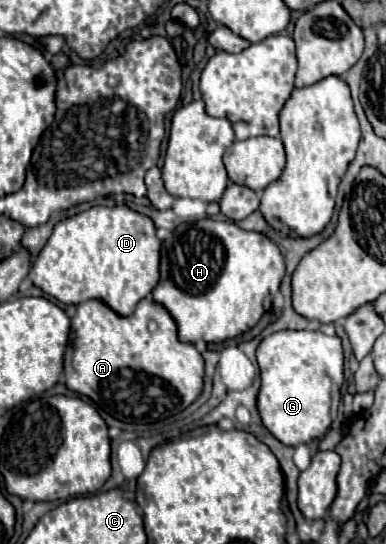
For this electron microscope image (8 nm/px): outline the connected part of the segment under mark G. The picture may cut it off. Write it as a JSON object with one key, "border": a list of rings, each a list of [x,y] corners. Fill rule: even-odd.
{"border":[[[282,330],[266,336],[256,352],[260,366],[260,392],[258,392],[258,412],[264,426],[276,436],[284,446],[308,444],[314,438],[322,438],[338,414],[340,388],[344,382],[344,354],[340,338],[326,336],[322,332],[306,330]]]}

